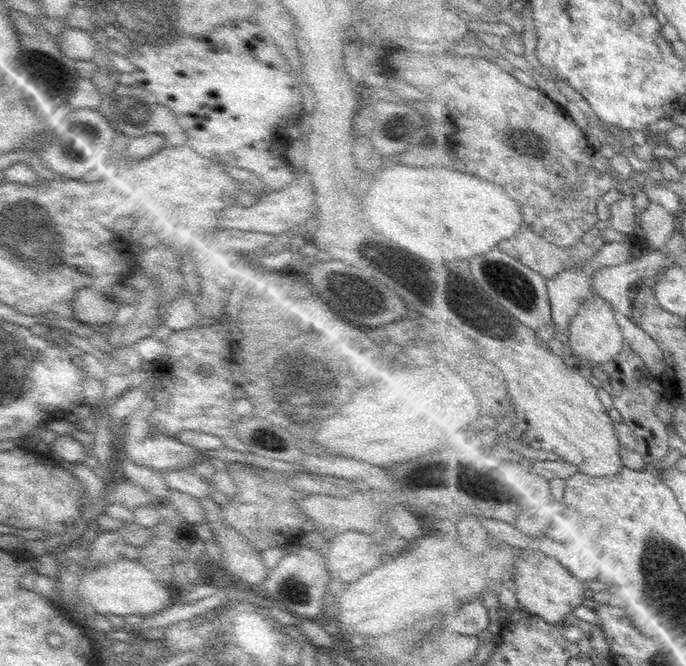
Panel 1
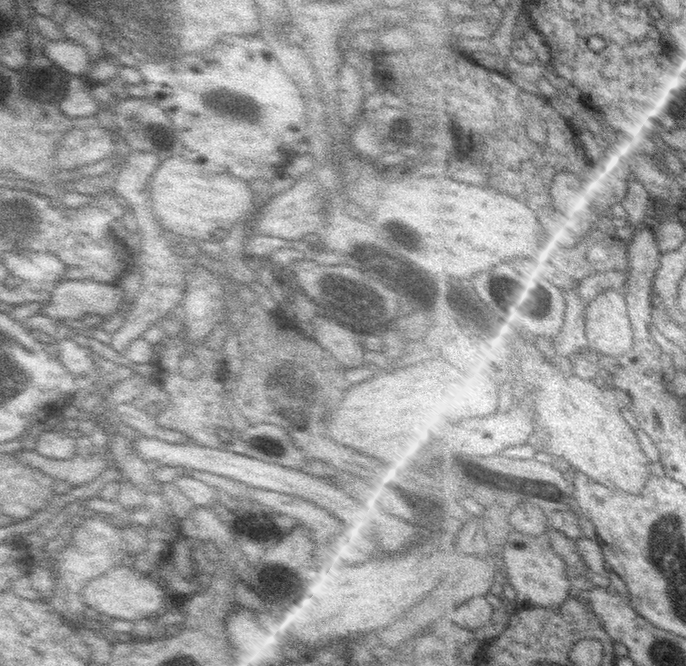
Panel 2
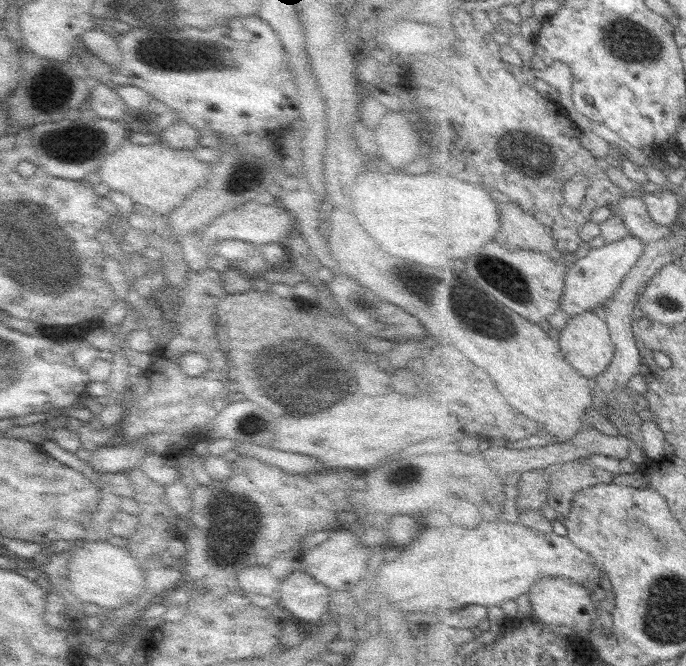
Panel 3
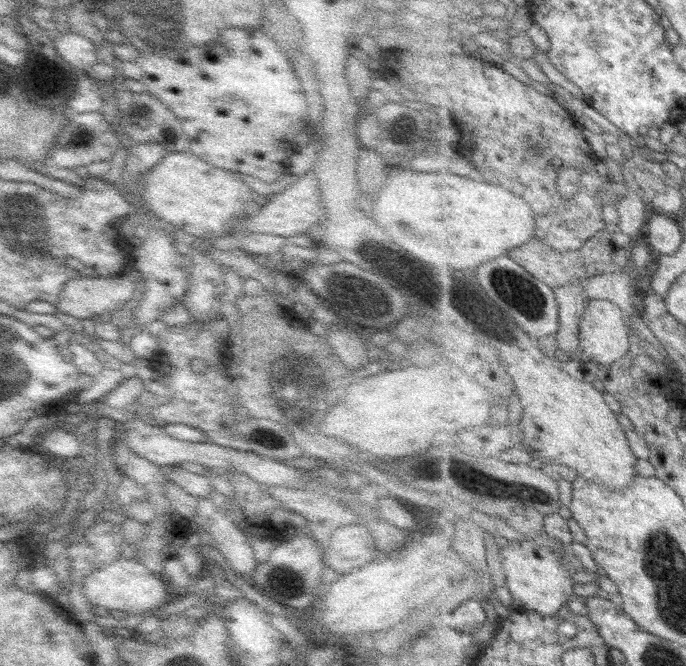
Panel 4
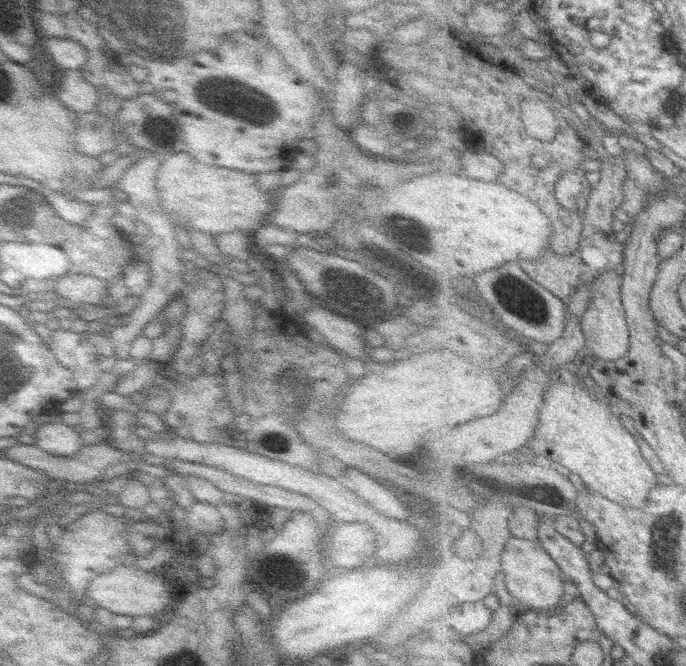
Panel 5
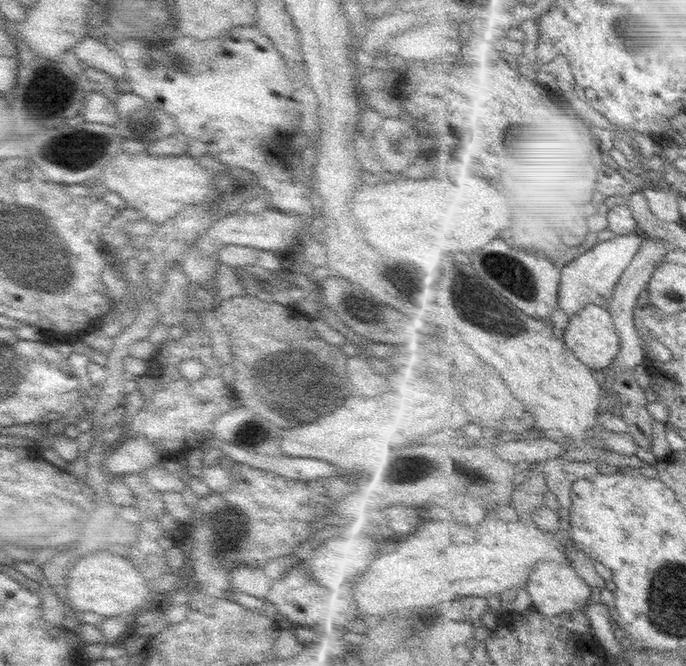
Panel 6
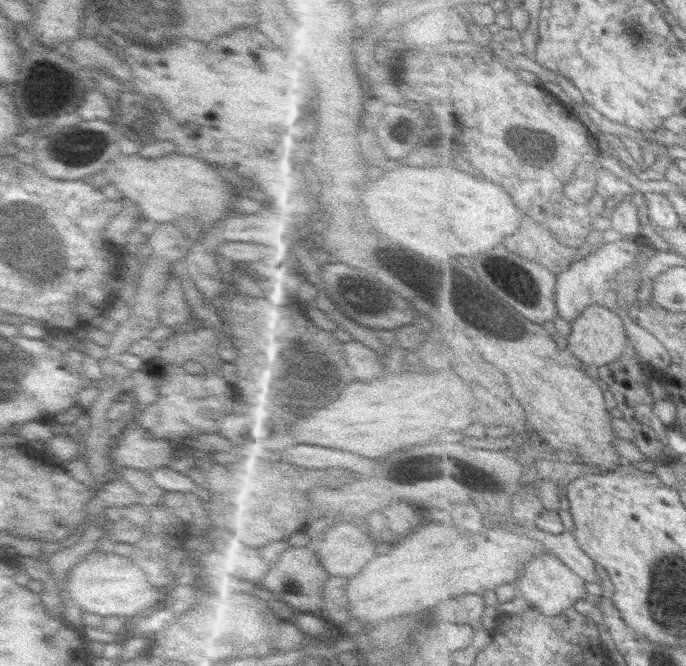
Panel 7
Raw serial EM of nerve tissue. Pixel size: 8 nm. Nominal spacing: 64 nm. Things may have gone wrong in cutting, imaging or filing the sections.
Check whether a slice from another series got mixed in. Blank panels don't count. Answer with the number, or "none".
none

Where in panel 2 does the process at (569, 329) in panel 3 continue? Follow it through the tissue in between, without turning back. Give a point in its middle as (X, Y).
(611, 332)

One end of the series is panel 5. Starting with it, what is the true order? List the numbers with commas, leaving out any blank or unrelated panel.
5, 2, 4, 1, 7, 6, 3

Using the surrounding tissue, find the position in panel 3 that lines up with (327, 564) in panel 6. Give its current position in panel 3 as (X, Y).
(327, 557)

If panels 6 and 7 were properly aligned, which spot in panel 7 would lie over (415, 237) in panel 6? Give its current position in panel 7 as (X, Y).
(417, 225)

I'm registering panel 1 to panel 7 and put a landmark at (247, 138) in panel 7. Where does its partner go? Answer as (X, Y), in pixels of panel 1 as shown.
(243, 128)

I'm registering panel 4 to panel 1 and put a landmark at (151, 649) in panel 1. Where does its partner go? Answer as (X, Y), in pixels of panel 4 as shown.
(146, 644)

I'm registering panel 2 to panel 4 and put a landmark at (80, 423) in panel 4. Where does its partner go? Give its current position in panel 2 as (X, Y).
(76, 428)

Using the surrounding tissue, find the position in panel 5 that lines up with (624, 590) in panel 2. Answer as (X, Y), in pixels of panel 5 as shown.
(620, 595)

